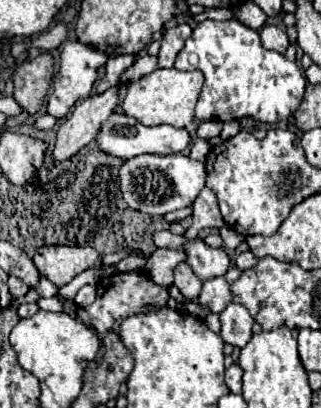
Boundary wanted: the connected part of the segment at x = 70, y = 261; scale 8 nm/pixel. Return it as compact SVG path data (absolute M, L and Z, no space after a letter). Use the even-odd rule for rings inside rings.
M60 245L60 247L40 247L36 249L34 263L40 275L48 277L56 287L70 283L78 273L100 267L100 255L92 247Z

